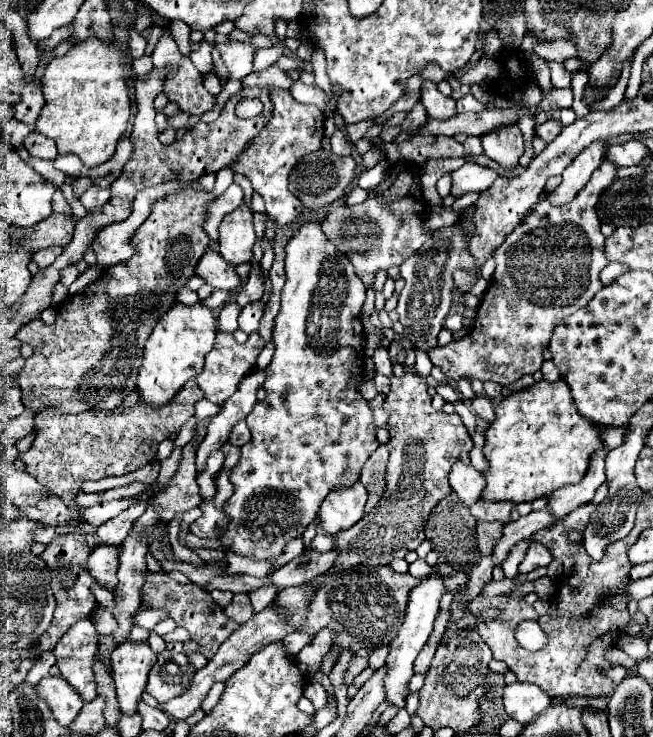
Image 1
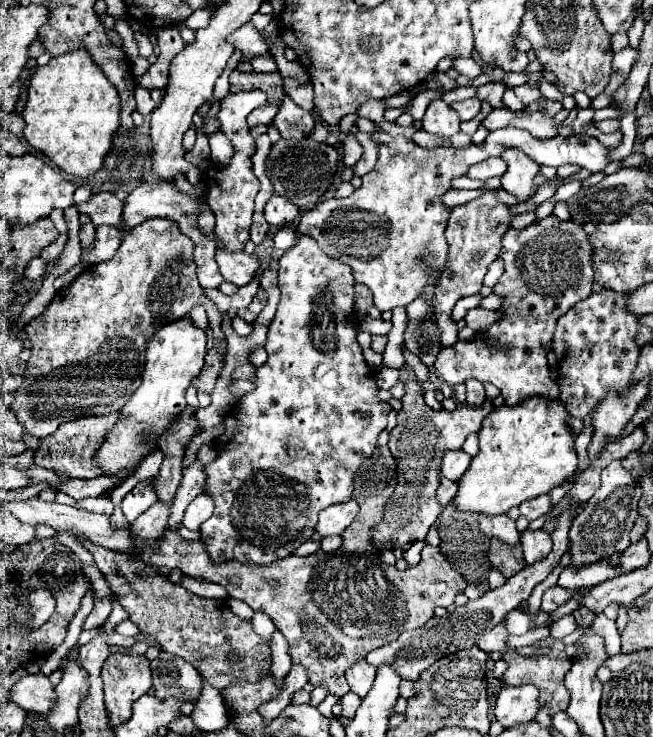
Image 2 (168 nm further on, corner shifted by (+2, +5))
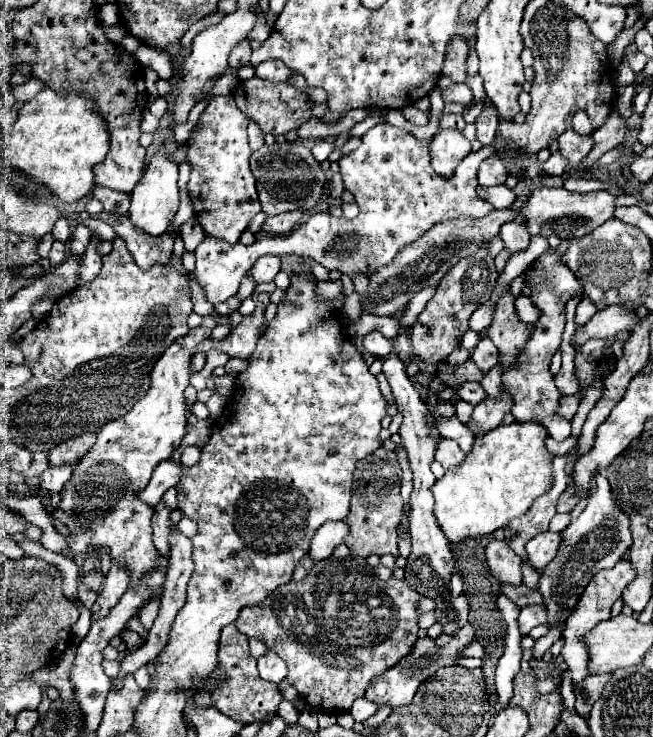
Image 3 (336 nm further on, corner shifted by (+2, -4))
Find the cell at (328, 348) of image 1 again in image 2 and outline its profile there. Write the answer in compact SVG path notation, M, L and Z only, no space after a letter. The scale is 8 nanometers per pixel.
M298 237L296 245L290 247L282 257L280 257L280 271L278 271L278 287L280 290L280 300L276 317L268 329L268 339L266 339L266 353L268 361L256 369L256 389L252 393L246 393L238 404L228 411L228 417L224 421L226 431L214 441L214 447L218 451L218 457L204 467L206 473L206 491L212 493L216 509L208 521L202 523L200 527L200 537L202 543L206 545L206 551L214 561L226 561L226 559L236 559L240 563L256 563L256 565L270 565L278 559L284 559L294 553L296 547L300 547L306 539L312 537L314 527L318 523L318 513L334 503L344 503L350 501L352 491L354 491L354 473L358 467L364 463L374 453L378 435L382 429L386 429L386 415L390 411L390 405L386 401L378 399L378 385L374 381L374 373L368 369L362 349L356 341L356 319L354 317L354 275L352 269L340 261L334 261L332 257L326 257L322 249L318 249L318 243L312 237Z

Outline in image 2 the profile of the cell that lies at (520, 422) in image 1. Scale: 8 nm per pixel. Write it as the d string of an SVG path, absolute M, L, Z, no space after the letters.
M528 397L526 401L510 407L500 405L494 407L490 415L484 417L480 437L480 453L472 459L470 469L458 481L458 493L454 497L454 505L460 511L474 511L484 515L506 513L510 507L518 507L520 503L534 499L538 495L550 493L550 489L570 481L578 471L578 455L574 453L574 433L568 427L570 413L560 399L546 397Z

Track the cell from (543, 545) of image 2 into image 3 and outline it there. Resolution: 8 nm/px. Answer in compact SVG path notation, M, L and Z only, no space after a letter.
M542 532L534 536L526 544L526 554L528 554L530 564L540 572L546 566L546 562L550 562L556 556L560 542L562 542L562 536L554 532Z

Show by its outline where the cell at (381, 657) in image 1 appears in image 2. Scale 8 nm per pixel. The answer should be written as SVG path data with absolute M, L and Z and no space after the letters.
M356 661L352 667L346 669L346 681L350 685L350 691L354 691L358 697L366 697L366 693L372 687L376 675L376 667L368 661Z

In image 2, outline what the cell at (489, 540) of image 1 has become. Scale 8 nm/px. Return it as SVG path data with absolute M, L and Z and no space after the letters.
M496 537L490 539L490 549L488 549L488 559L490 563L502 571L504 577L512 577L520 569L526 567L524 557L522 557L522 547L520 545L506 545L504 541L498 541Z

